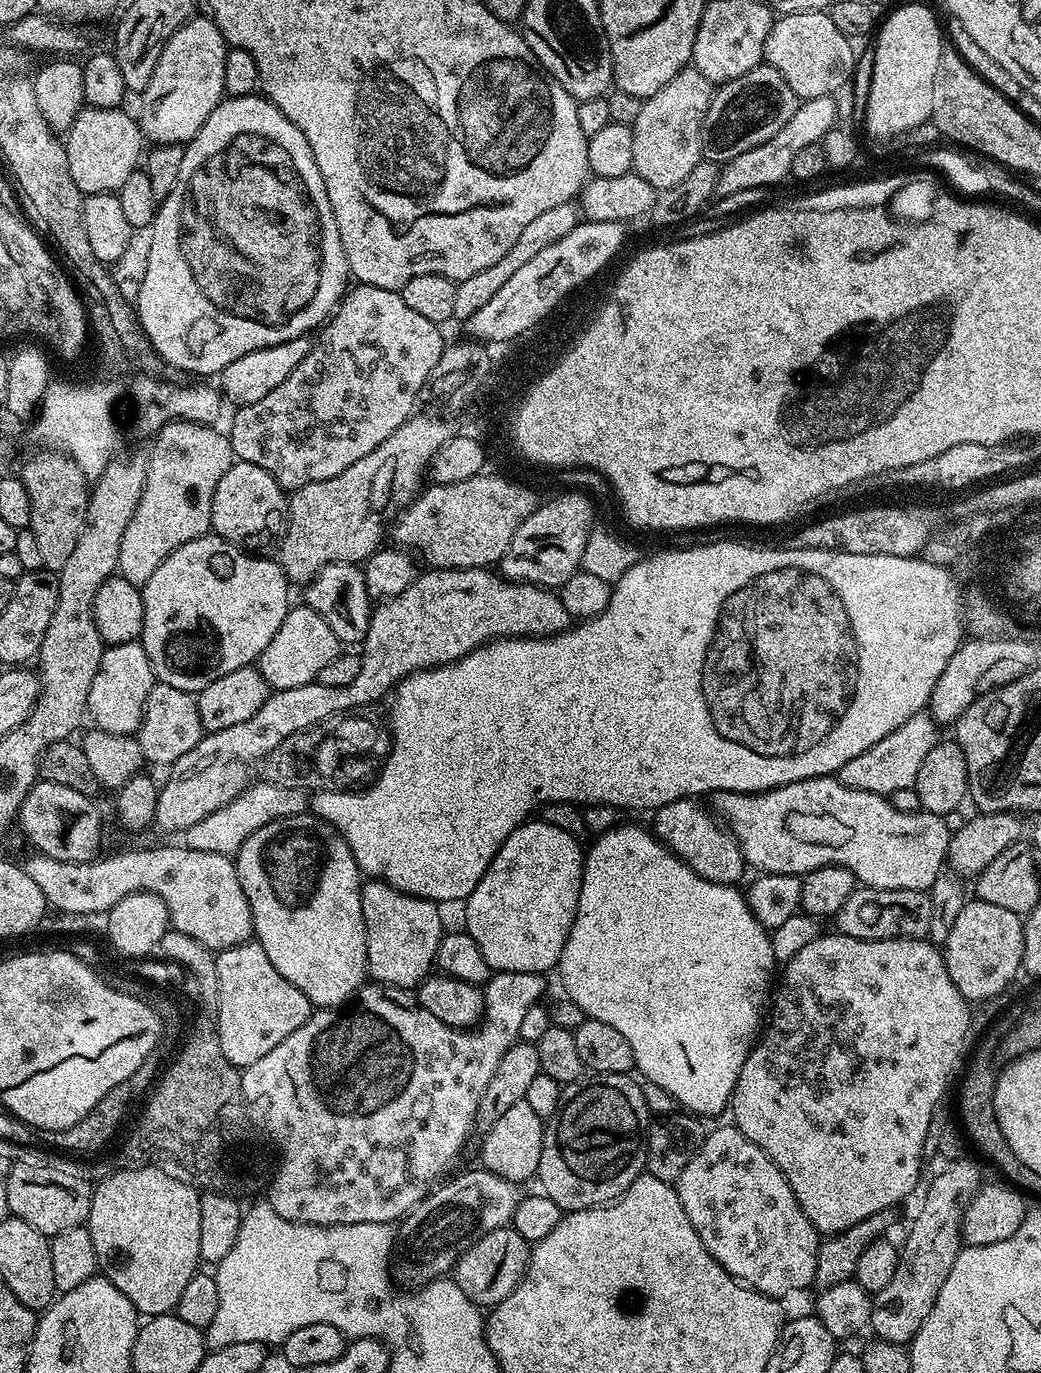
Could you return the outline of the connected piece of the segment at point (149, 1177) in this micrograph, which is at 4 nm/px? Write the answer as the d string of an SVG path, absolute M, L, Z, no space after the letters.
M159 1166L132 1167L136 1168L110 1173L100 1185L97 1183L93 1187L86 1227L94 1242L96 1262L104 1279L130 1298L141 1317L166 1316L175 1309L183 1287L196 1275L201 1263L198 1250L198 1238L202 1234L201 1193L189 1181L174 1178Z

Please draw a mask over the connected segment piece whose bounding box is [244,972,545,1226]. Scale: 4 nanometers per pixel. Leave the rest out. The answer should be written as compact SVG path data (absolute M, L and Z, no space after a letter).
M496 972L484 988L483 1020L479 1021L476 1027L467 1030L451 1028L446 1026L446 1022L438 1022L438 1018L434 1018L430 1010L421 1008L416 1003L415 995L411 991L368 982L347 1004L338 1008L321 1008L313 1011L311 1018L302 1026L298 1026L298 1030L294 1030L290 1038L278 1042L278 1046L274 1046L274 1050L270 1050L266 1058L258 1058L258 1062L251 1064L248 1067L248 1076L244 1079L245 1088L248 1096L267 1103L268 1130L283 1152L280 1171L276 1174L276 1182L271 1187L272 1203L276 1206L276 1212L290 1222L322 1226L358 1222L392 1224L407 1216L433 1191L434 1185L441 1179L439 1176L459 1158L472 1127L474 1129L477 1127L476 1112L480 1108L482 1094L486 1094L486 1086L490 1078L494 1078L494 1070L498 1070L504 1055L520 1040L522 1021L530 1011L530 1006L541 1003L540 995L544 992L544 979L545 977L538 972Z

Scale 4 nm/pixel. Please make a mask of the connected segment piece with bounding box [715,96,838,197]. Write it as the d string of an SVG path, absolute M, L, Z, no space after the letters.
M823 96L813 100L805 100L797 103L794 118L774 134L762 146L754 146L754 150L746 150L746 154L738 154L738 158L729 160L720 168L720 177L716 183L717 197L734 194L735 191L759 188L761 184L767 186L779 185L779 180L788 180L792 171L794 154L802 150L802 146L810 146L823 141L824 136L834 127L837 127L836 104L832 96Z

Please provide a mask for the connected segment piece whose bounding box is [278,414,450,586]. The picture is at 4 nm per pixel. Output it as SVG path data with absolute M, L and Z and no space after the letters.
M413 414L409 416L406 422L402 422L402 426L398 426L398 430L394 430L394 434L390 434L390 438L386 438L386 442L382 442L382 446L378 446L378 450L370 450L370 454L366 454L366 458L358 458L358 462L354 462L354 466L346 466L346 470L342 470L342 474L334 474L334 478L326 478L322 482L310 482L306 486L295 489L291 493L288 502L288 529L286 534L281 538L278 545L278 563L284 570L284 575L288 577L293 585L307 585L308 581L320 573L327 564L334 562L346 562L348 564L360 564L368 559L377 548L385 543L386 533L389 531L390 525L395 521L396 517L420 495L426 484L426 473L429 471L434 454L438 454L438 450L448 440L450 429L443 424L436 416L419 416Z

